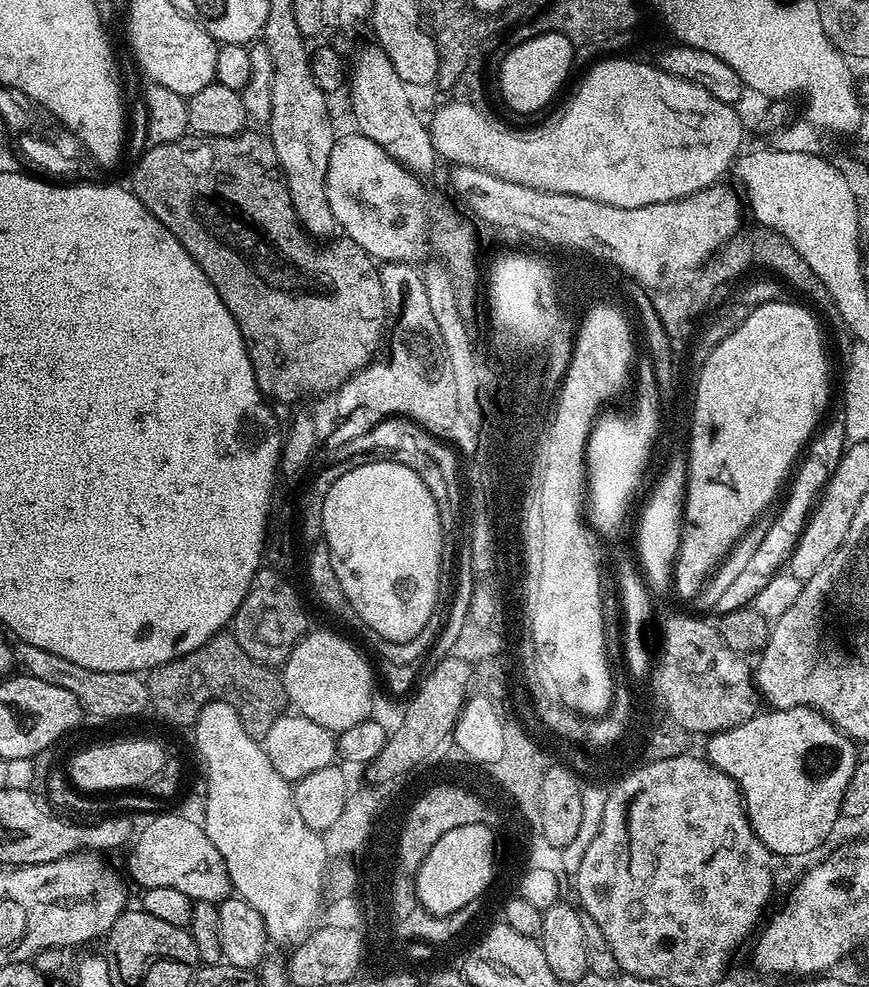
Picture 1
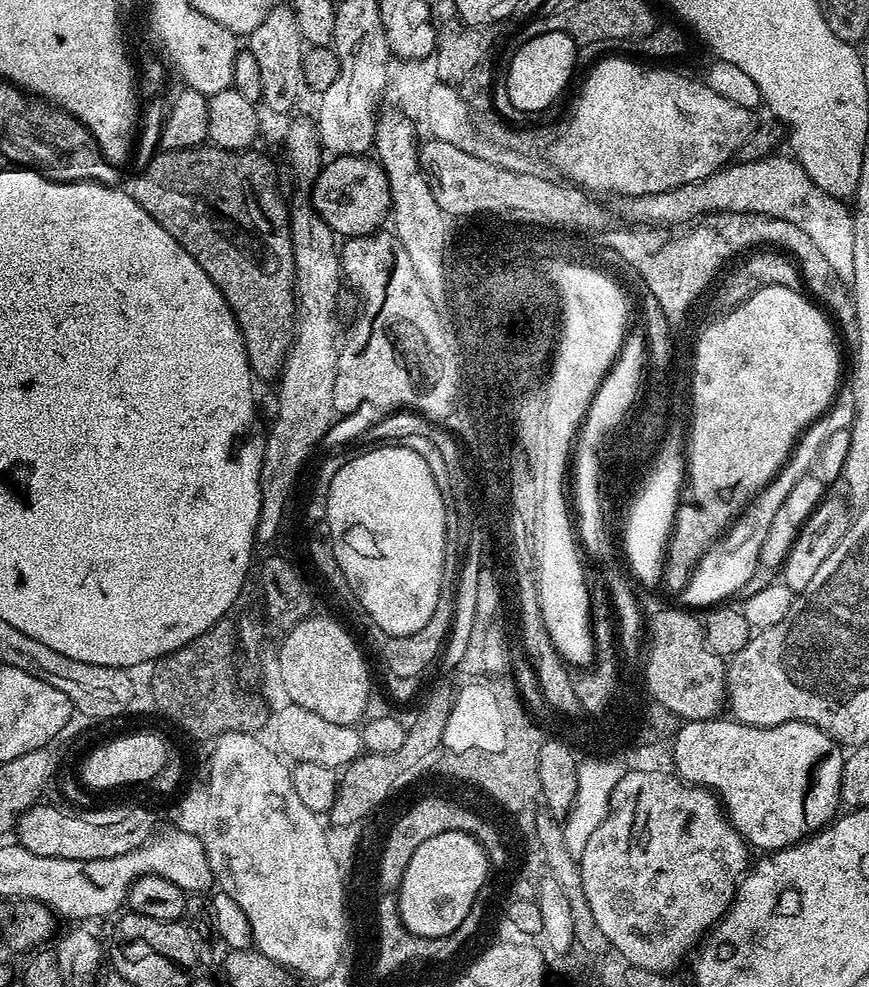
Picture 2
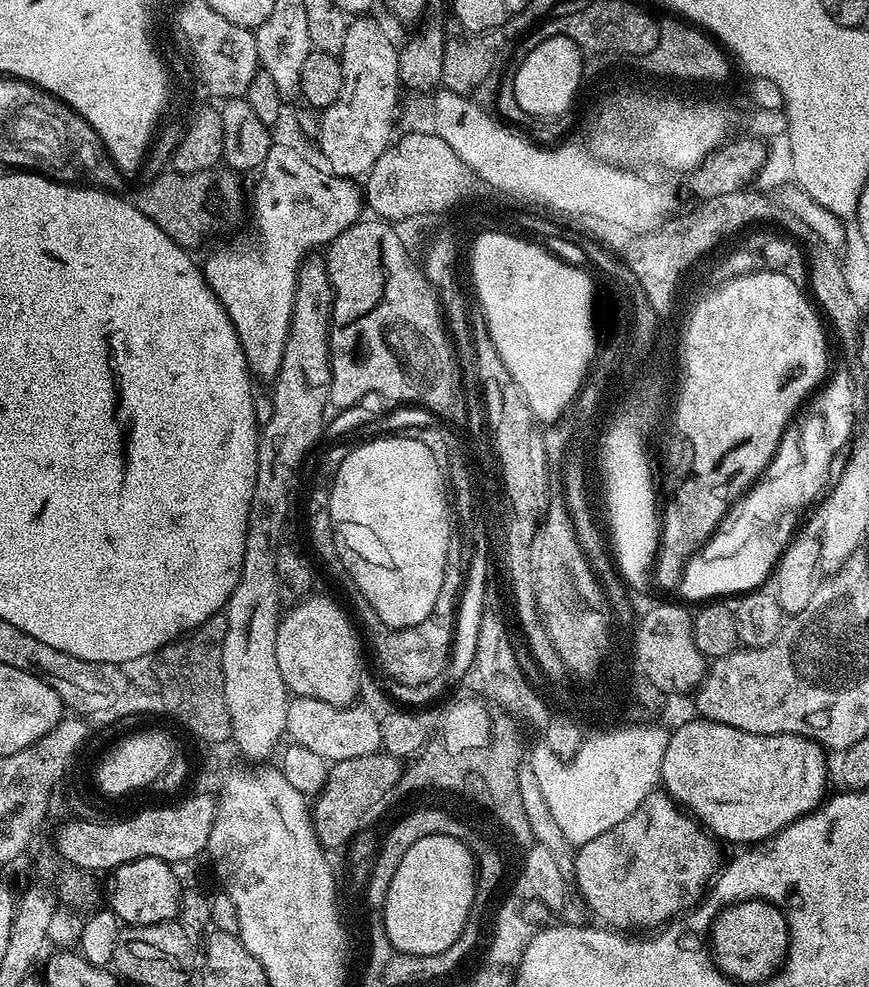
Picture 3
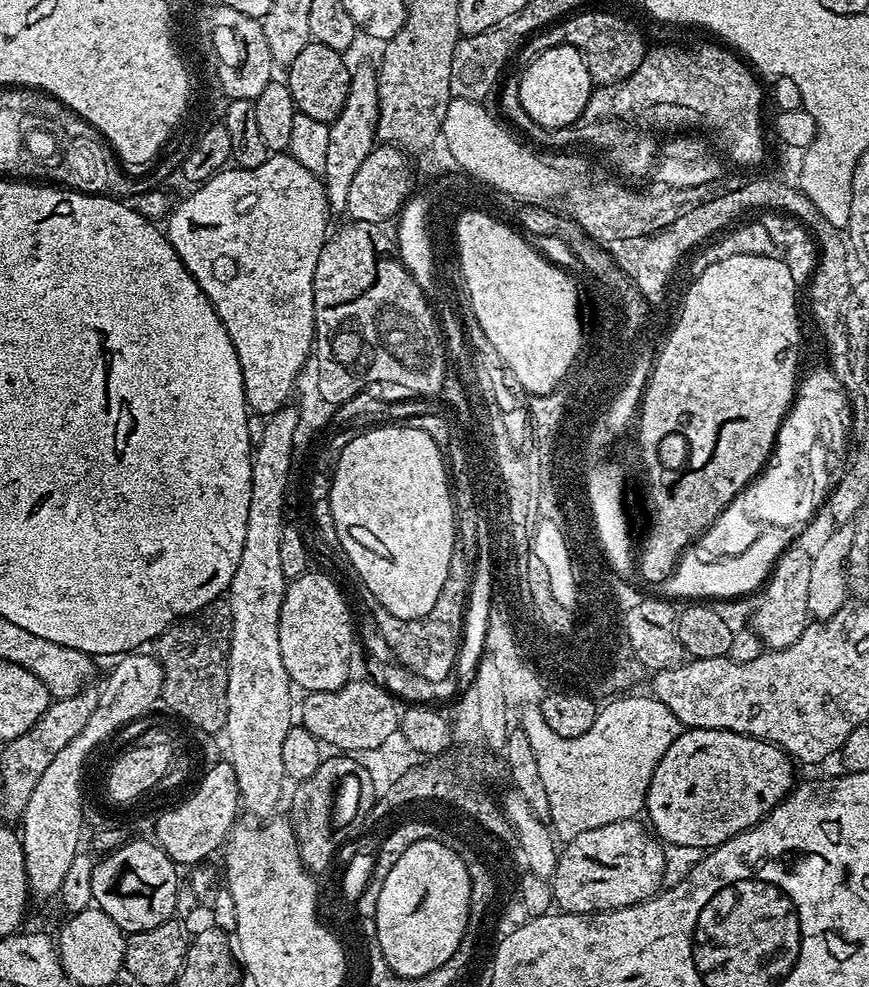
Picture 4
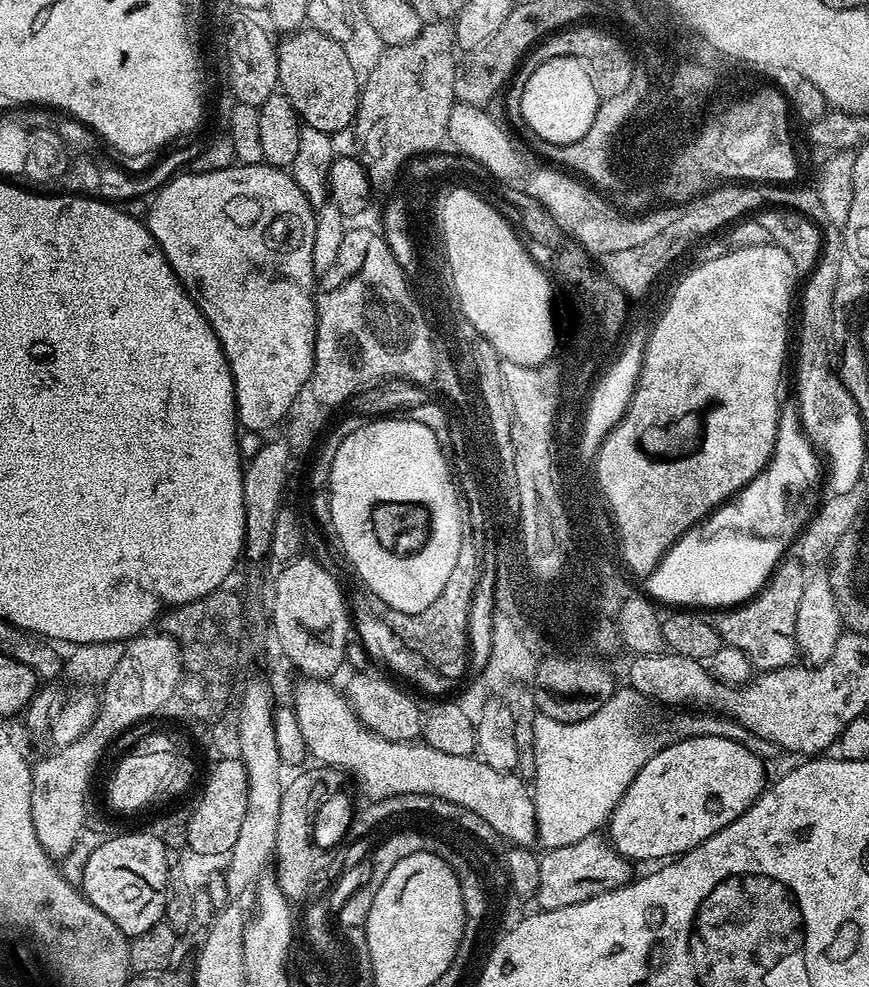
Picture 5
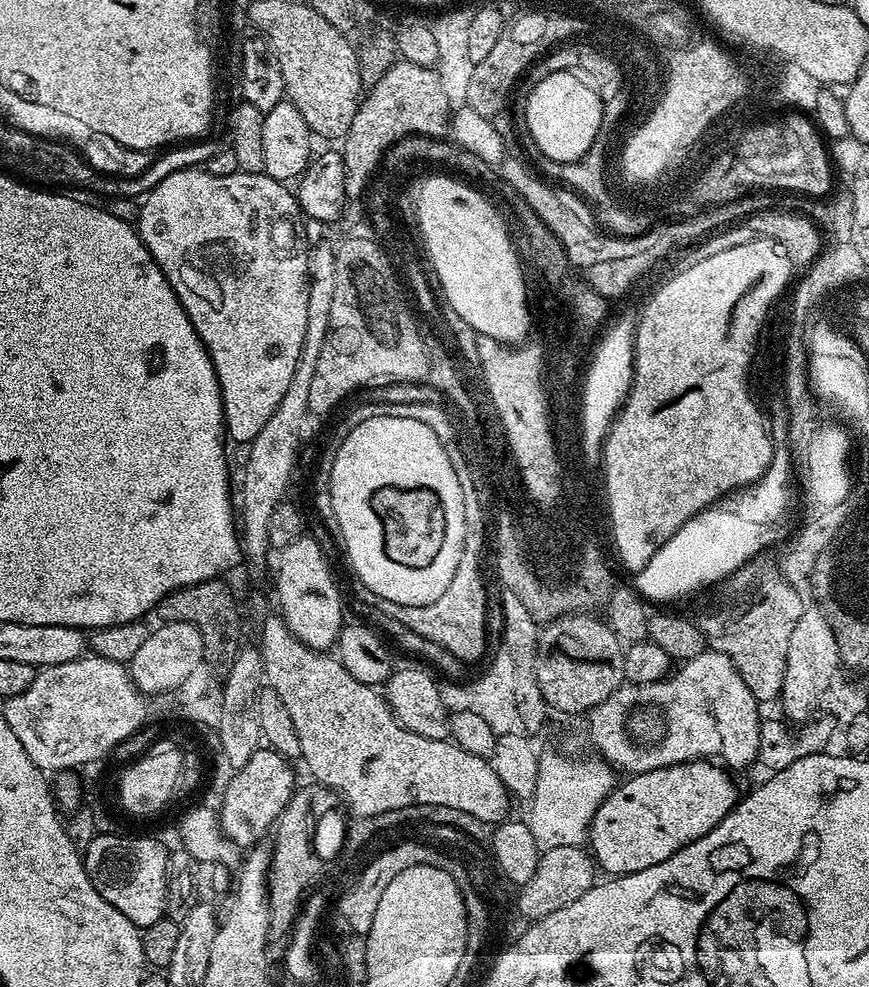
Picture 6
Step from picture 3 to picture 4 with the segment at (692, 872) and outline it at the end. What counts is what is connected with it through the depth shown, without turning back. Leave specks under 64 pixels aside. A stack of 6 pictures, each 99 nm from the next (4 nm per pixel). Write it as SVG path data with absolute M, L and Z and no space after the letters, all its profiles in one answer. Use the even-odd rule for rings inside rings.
M633 818L586 830L559 849L556 869L550 878L557 909L581 914L612 912L648 900L661 891L665 849L661 841L639 822Z

